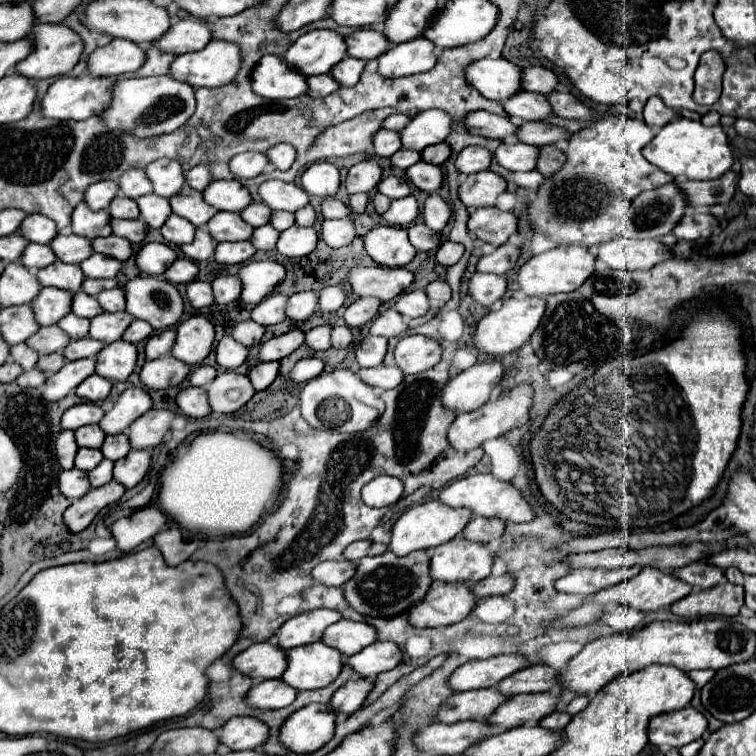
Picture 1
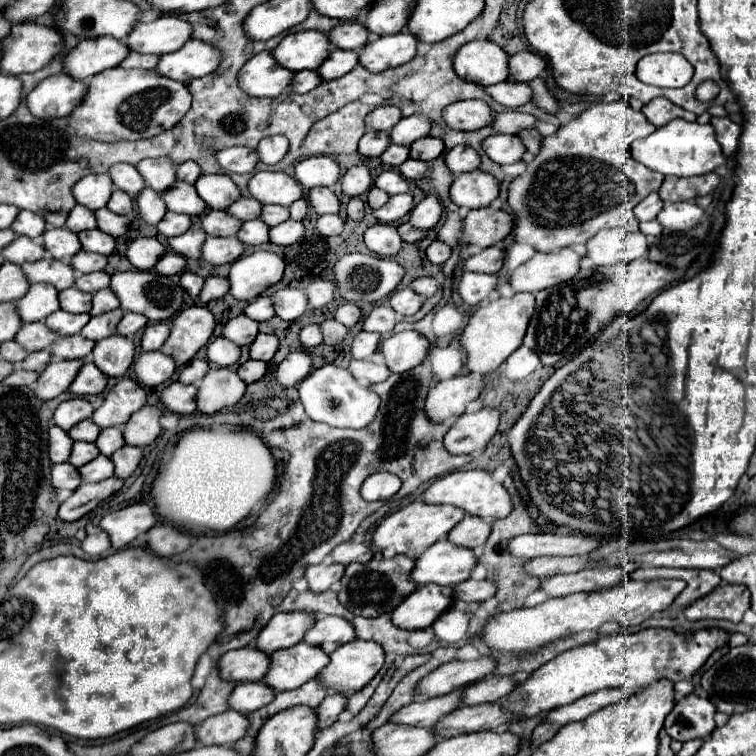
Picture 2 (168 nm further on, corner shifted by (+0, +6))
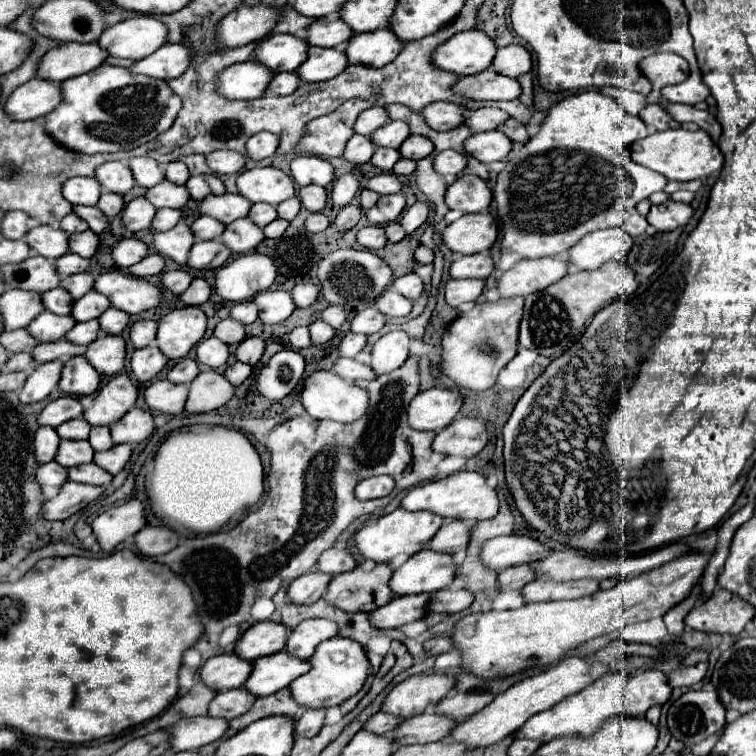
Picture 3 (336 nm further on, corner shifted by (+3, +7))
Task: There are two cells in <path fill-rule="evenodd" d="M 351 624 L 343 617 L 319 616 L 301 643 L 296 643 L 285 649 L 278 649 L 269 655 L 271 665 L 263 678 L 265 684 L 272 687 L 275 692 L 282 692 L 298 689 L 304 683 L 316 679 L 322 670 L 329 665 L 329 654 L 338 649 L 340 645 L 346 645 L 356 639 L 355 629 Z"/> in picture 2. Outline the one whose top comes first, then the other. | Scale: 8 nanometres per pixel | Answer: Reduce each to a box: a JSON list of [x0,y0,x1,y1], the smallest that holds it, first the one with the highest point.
[[304,616,356,654],[263,640,329,692]]

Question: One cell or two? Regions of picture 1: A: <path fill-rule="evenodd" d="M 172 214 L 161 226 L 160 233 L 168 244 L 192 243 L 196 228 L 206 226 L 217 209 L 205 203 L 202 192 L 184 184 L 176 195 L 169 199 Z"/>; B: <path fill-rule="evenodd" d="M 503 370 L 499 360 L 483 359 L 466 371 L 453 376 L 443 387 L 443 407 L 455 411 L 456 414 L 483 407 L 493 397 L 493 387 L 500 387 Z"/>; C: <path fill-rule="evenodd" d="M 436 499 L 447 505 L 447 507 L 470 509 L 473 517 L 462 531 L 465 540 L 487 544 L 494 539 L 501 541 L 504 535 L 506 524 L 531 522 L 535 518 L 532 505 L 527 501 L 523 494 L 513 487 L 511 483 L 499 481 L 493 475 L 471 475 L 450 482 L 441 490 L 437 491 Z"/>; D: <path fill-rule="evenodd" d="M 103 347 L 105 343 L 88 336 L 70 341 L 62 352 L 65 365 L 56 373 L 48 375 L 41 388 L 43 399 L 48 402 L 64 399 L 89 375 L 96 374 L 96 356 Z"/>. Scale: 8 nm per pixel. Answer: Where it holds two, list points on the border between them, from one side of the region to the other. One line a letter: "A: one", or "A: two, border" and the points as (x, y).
A: two, border (172, 213), (175, 212), (183, 216), (196, 227)
B: one
C: two, border (473, 516), (494, 516), (500, 518), (505, 524)
D: two, border (95, 358), (84, 357), (66, 362)

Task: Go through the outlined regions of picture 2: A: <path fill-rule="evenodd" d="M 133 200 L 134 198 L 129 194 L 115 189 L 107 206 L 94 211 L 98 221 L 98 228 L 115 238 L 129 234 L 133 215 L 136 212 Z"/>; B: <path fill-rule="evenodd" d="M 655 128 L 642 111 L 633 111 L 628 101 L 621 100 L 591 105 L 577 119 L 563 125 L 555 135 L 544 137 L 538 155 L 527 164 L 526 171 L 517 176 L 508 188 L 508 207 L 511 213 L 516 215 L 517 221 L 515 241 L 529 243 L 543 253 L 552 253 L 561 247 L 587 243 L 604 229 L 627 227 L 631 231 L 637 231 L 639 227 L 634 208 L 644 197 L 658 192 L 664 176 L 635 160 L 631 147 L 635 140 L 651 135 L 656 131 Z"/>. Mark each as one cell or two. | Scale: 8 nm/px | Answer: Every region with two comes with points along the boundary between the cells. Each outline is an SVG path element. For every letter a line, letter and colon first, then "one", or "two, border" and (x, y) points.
A: two, border (105, 208), (118, 214), (132, 216)
B: one

